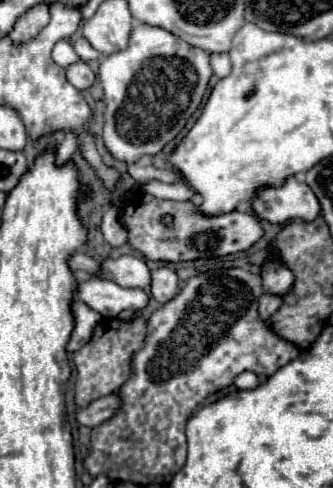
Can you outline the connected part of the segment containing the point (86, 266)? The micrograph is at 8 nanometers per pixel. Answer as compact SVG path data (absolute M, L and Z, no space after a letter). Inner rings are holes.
M73 253L73 255L69 255L67 265L69 265L69 269L71 269L71 271L83 269L83 271L87 271L87 273L95 273L95 271L97 271L97 267L99 267L99 263L97 263L95 259L87 257L85 253Z

